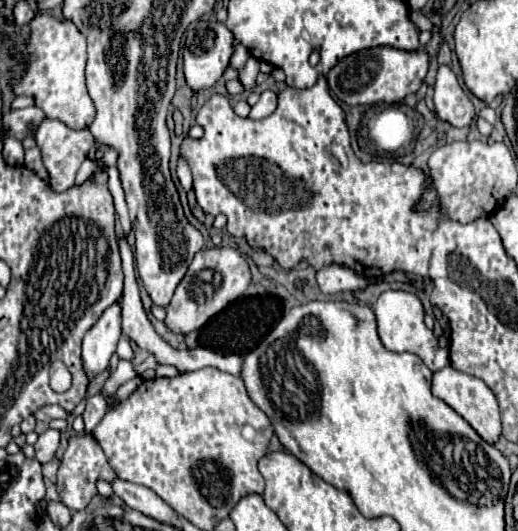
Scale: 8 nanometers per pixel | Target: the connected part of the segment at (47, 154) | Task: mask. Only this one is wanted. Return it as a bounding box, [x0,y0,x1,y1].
[35,120,95,192]

